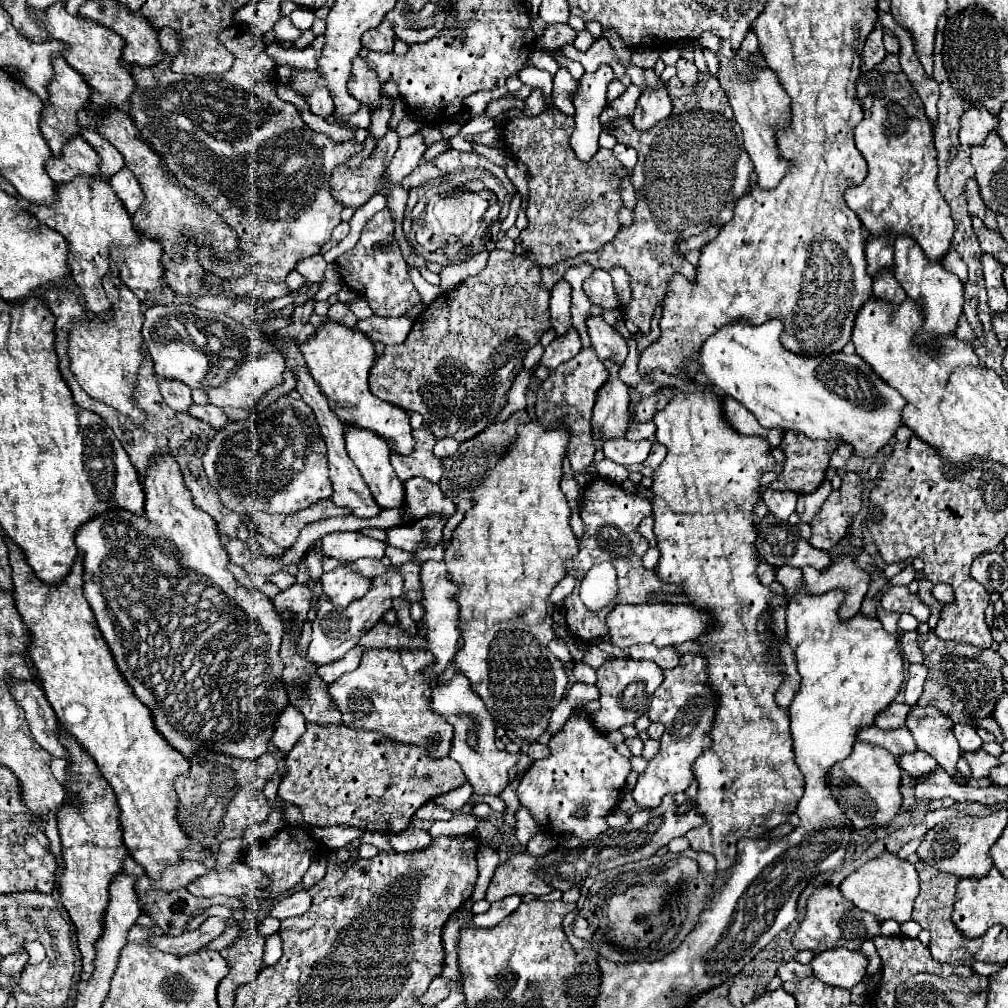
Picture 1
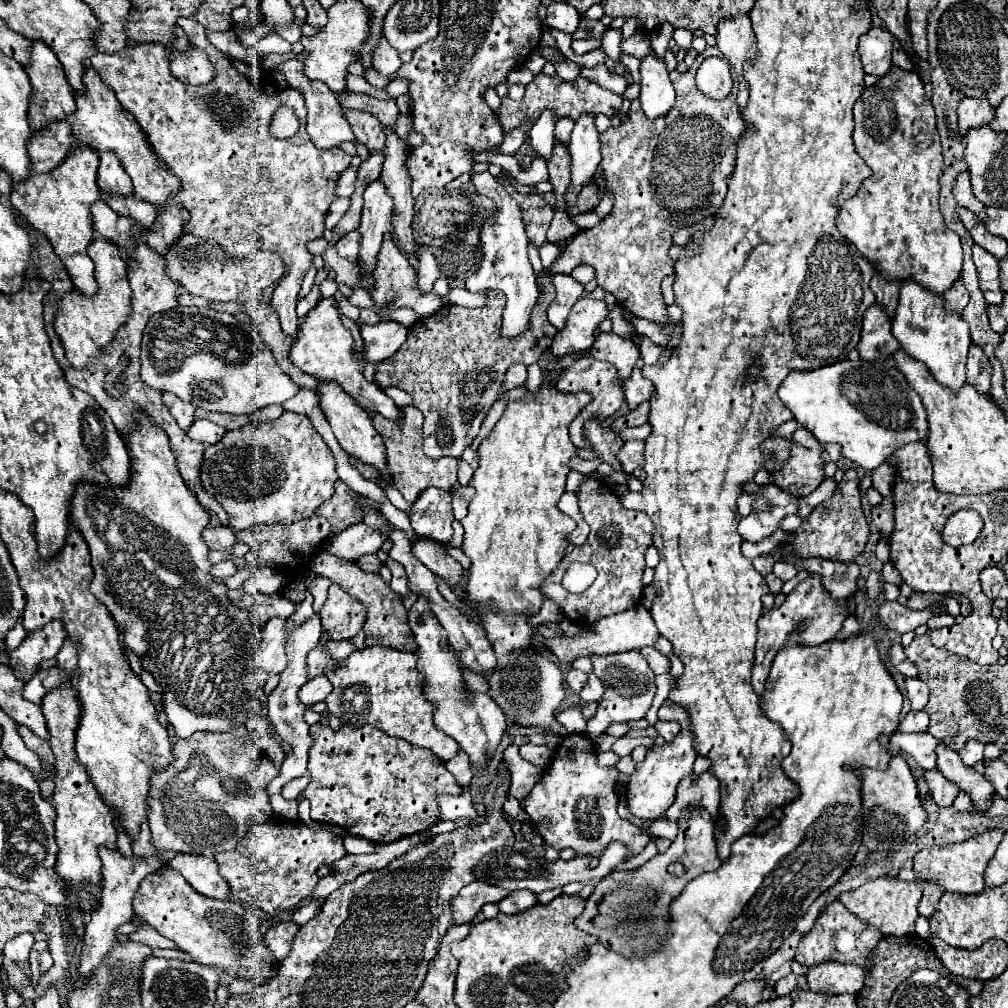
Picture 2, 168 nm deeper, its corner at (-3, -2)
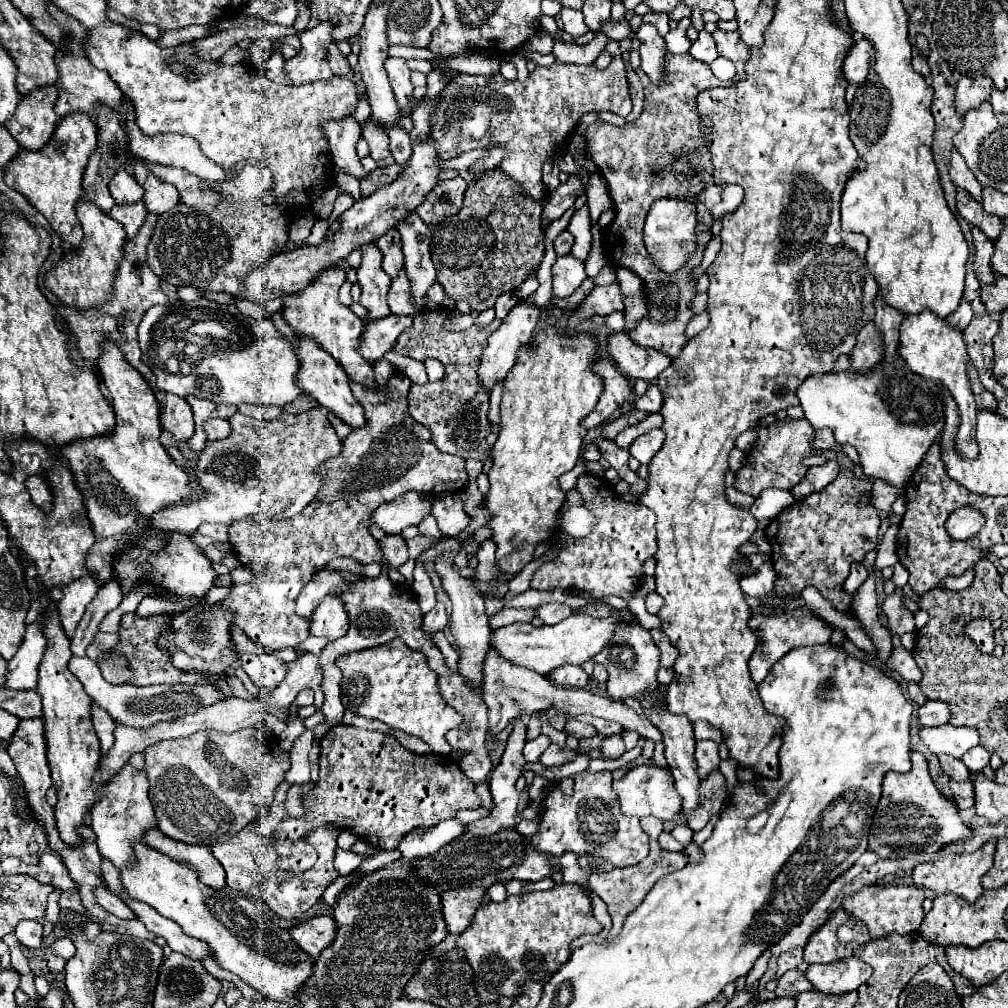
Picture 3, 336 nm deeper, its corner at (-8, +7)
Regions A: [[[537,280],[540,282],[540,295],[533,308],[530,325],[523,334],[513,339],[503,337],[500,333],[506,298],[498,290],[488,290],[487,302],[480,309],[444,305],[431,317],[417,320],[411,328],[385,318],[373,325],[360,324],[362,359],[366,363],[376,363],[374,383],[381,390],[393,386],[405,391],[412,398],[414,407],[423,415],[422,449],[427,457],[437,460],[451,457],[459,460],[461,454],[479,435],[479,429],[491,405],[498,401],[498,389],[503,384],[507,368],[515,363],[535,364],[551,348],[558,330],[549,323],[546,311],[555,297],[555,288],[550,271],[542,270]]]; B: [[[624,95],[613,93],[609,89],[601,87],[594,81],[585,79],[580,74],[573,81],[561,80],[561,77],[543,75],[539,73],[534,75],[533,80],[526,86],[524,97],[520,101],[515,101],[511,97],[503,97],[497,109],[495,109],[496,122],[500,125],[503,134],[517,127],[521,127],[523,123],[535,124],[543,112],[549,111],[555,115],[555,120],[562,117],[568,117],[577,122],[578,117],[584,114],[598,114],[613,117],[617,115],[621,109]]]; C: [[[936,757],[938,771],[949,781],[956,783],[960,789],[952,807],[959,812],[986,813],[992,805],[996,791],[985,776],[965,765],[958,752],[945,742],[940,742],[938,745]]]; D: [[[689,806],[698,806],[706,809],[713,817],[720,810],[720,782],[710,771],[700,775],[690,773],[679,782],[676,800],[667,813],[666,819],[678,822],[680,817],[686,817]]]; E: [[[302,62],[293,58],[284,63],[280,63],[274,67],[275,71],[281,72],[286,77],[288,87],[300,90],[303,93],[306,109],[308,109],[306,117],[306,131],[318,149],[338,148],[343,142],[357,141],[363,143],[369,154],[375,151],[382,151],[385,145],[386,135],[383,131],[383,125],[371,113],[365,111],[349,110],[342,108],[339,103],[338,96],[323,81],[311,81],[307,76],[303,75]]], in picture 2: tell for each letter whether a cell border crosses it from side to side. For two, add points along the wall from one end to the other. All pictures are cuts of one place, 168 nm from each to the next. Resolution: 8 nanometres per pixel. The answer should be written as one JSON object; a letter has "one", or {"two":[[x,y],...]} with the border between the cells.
{"A":{"two":[[408,328],[406,338],[400,346],[391,356],[376,364]]},"B":"one","C":{"two":[[960,791],[963,790],[968,795],[974,811]]},"D":"one","E":{"two":[[342,108],[342,115],[356,137]]}}

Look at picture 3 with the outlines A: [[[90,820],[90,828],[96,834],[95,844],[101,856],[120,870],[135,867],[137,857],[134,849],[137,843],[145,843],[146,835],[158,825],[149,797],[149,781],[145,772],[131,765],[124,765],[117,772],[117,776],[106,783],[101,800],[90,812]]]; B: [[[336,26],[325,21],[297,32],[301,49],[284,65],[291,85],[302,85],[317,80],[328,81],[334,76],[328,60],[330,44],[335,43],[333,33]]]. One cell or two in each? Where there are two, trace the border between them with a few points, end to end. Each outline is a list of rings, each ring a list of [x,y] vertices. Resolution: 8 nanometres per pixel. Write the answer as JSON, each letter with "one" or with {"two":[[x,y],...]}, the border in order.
{"A":"one","B":"one"}

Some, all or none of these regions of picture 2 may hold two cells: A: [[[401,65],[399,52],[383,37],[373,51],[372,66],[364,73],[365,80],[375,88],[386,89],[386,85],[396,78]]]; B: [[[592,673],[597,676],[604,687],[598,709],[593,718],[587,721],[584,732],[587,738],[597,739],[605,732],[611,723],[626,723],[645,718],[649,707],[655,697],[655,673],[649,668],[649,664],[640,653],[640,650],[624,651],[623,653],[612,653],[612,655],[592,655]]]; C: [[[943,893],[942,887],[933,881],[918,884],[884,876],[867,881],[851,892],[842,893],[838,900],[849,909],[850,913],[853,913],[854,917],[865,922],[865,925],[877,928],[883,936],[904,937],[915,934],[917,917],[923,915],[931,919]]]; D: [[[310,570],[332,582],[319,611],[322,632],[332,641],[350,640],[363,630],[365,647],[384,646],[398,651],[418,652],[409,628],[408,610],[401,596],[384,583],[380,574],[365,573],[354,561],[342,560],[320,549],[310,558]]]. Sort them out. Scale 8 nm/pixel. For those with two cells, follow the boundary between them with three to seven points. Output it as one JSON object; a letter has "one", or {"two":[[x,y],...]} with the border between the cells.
{"A":{"two":[[372,65],[382,76],[390,81]]},"B":"one","C":{"two":[[921,884],[921,898],[917,906],[919,915]]},"D":{"two":[[332,583],[334,582],[351,596],[354,596],[363,606],[365,616],[362,629]]}}

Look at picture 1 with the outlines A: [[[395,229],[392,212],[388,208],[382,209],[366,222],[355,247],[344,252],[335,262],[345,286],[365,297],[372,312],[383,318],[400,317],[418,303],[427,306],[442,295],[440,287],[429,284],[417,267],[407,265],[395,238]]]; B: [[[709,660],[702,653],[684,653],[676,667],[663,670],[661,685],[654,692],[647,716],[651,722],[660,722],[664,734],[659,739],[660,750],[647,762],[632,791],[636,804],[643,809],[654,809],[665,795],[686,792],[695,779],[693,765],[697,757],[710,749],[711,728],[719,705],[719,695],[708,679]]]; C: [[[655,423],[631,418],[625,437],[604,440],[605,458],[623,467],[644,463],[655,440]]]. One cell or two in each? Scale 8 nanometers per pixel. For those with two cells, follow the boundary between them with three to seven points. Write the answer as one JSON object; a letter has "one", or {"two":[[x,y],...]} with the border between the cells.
{"A":{"two":[[408,265],[409,278],[421,301]]},"B":"one","C":{"two":[[624,438],[635,441],[644,438],[652,440]]}}

